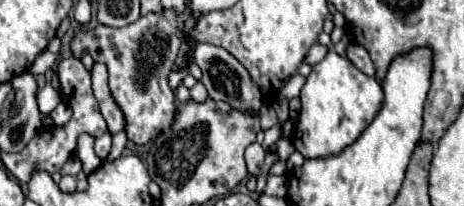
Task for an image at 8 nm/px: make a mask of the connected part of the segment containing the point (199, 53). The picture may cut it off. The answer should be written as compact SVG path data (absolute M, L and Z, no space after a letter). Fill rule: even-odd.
M197 43L191 59L203 71L201 83L207 87L209 97L213 97L215 101L227 101L231 107L237 107L243 111L259 111L259 107L263 103L263 95L261 95L259 87L251 81L251 75L247 73L247 69L229 51L225 51L223 47L217 47L217 45Z

